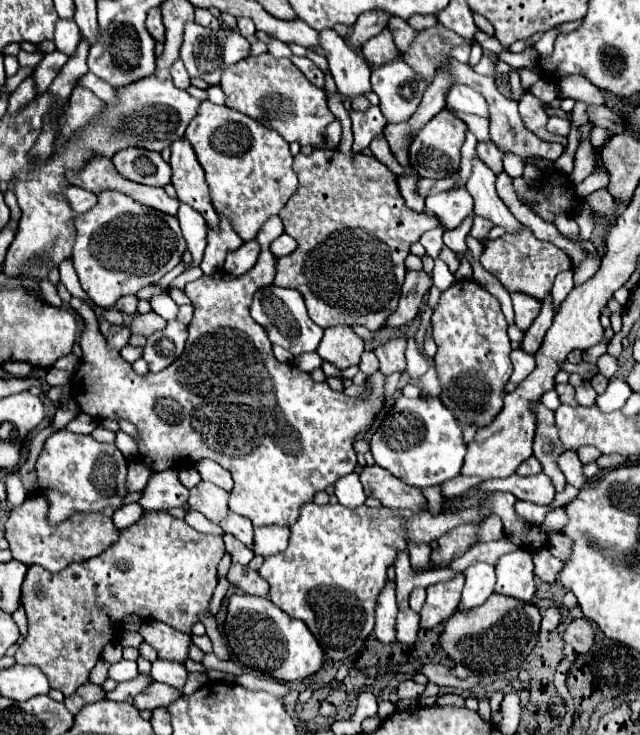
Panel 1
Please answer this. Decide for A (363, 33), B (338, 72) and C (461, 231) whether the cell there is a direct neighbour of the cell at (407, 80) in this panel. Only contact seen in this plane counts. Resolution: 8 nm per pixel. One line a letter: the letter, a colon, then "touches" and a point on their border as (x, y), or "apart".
A: apart
B: touches (370, 80)
C: apart

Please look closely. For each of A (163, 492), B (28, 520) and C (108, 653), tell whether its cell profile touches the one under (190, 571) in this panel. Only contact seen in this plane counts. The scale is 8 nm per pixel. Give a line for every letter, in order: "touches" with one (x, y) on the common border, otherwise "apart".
A: touches (156, 509)
B: touches (75, 562)
C: touches (106, 645)

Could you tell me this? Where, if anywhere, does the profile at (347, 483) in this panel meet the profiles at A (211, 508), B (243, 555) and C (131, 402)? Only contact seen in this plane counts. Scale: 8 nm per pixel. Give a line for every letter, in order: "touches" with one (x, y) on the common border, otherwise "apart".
A: apart
B: apart
C: touches (342, 477)

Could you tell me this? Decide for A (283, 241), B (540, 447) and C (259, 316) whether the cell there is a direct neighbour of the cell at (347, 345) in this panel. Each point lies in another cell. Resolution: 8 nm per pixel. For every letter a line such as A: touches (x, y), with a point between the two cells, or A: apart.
A: apart
B: apart
C: touches (320, 340)

